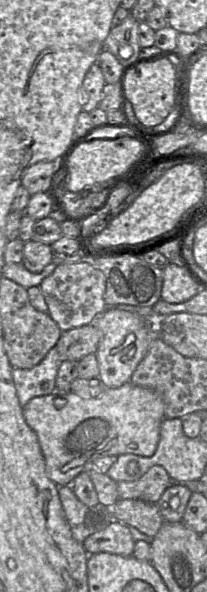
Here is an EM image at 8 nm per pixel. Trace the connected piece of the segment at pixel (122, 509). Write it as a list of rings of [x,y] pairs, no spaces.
[[[119,499],[110,508],[110,517],[126,524],[127,526],[135,527],[149,537],[154,537],[164,522],[156,504],[136,499]]]

